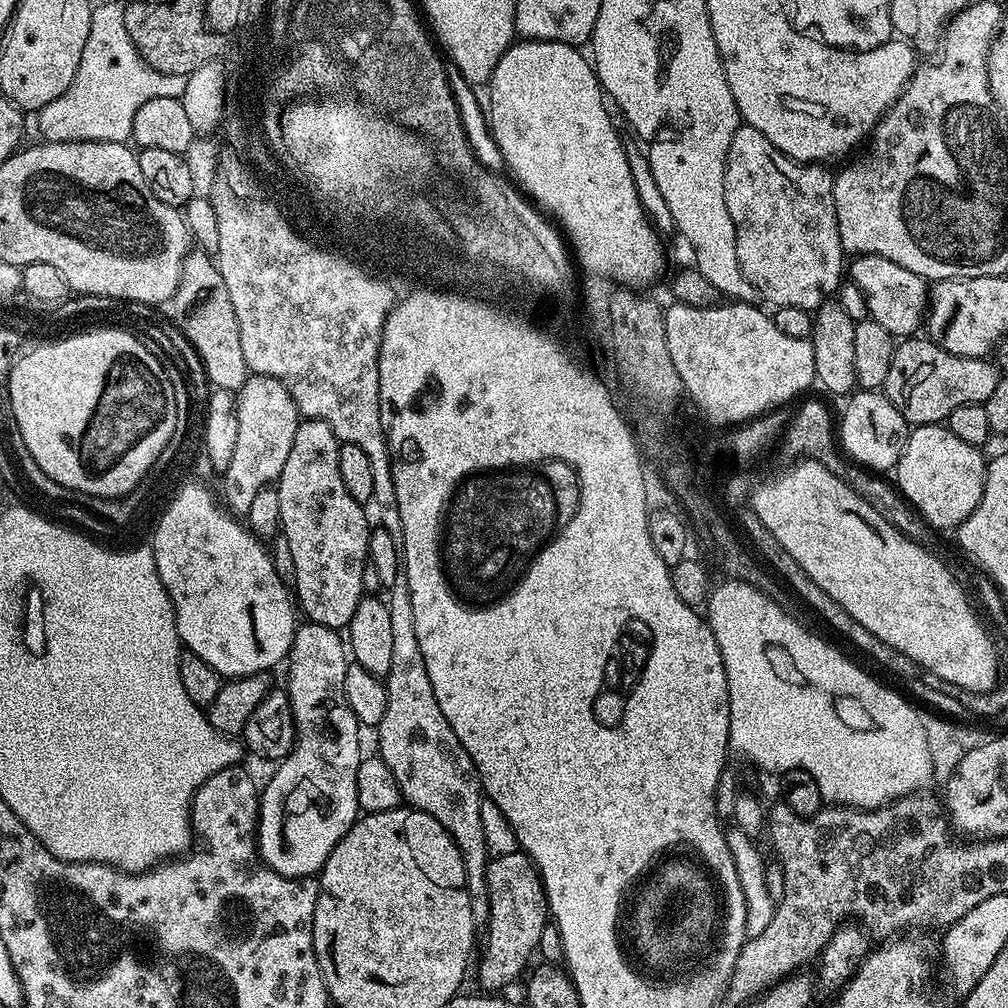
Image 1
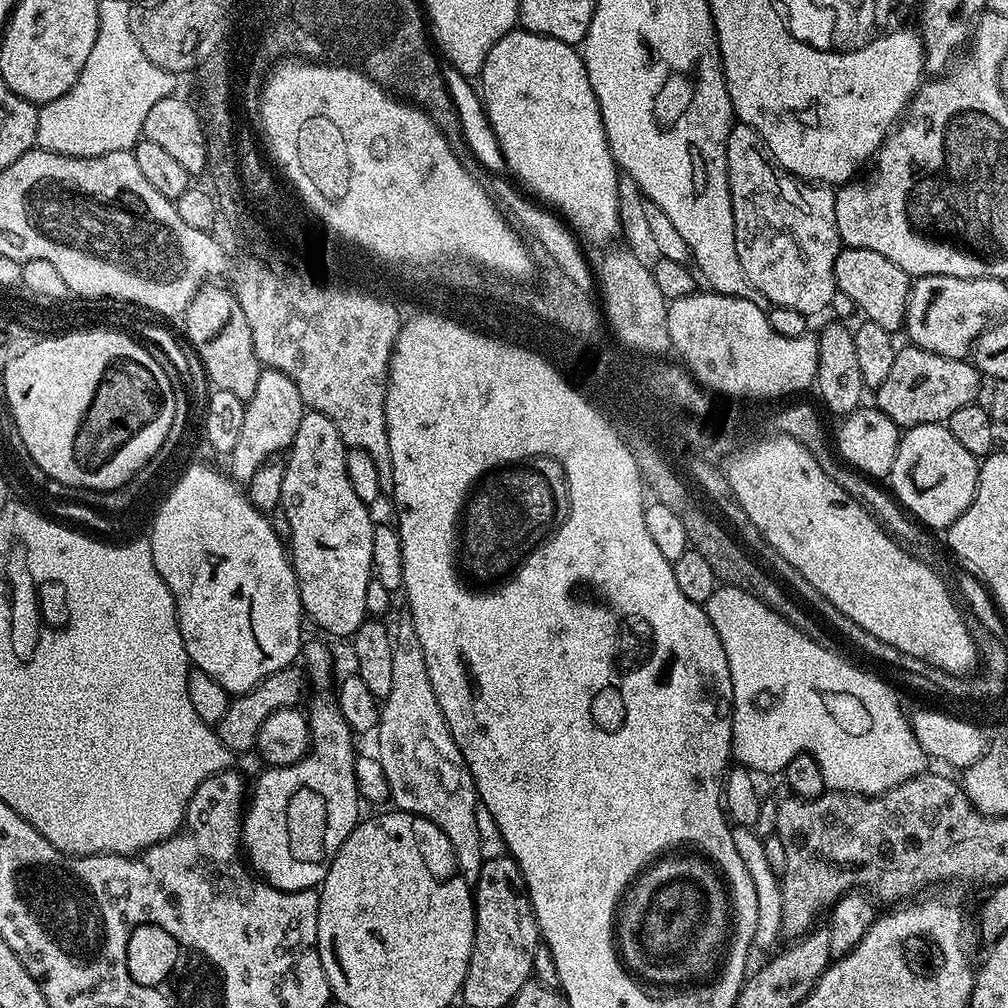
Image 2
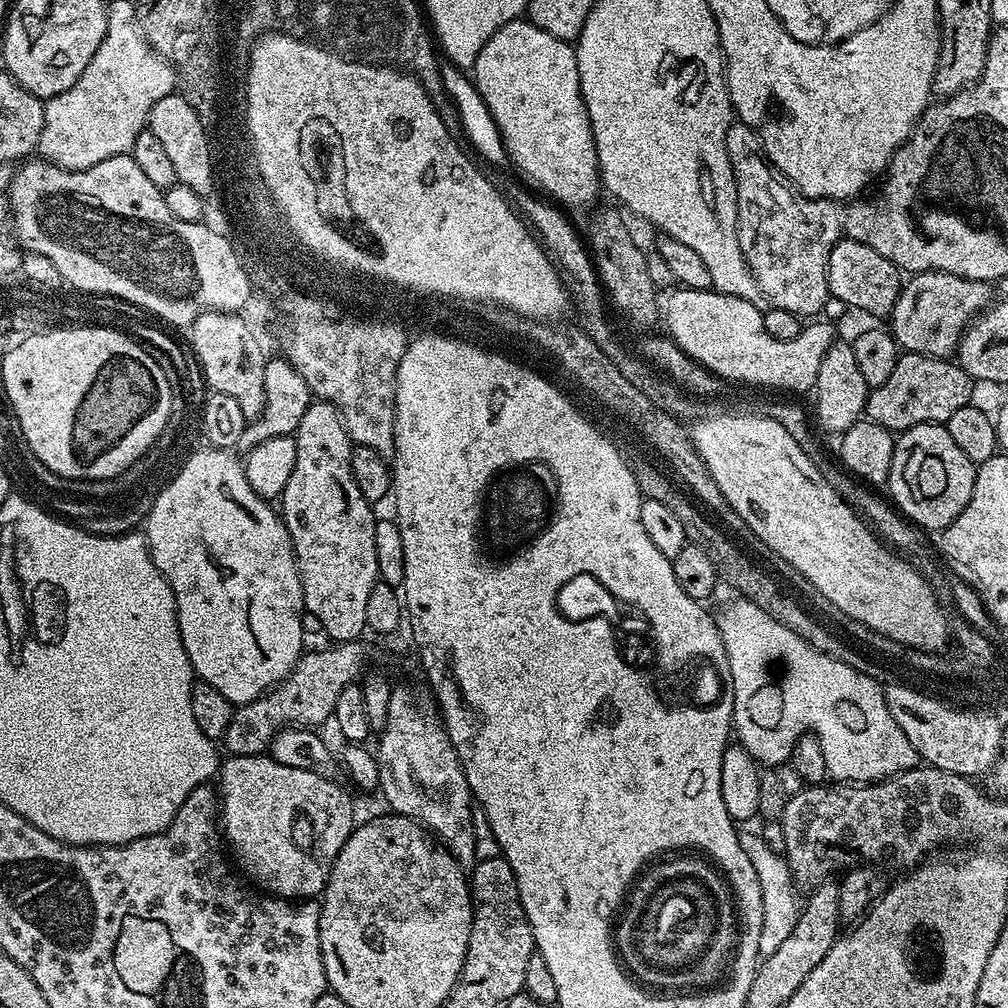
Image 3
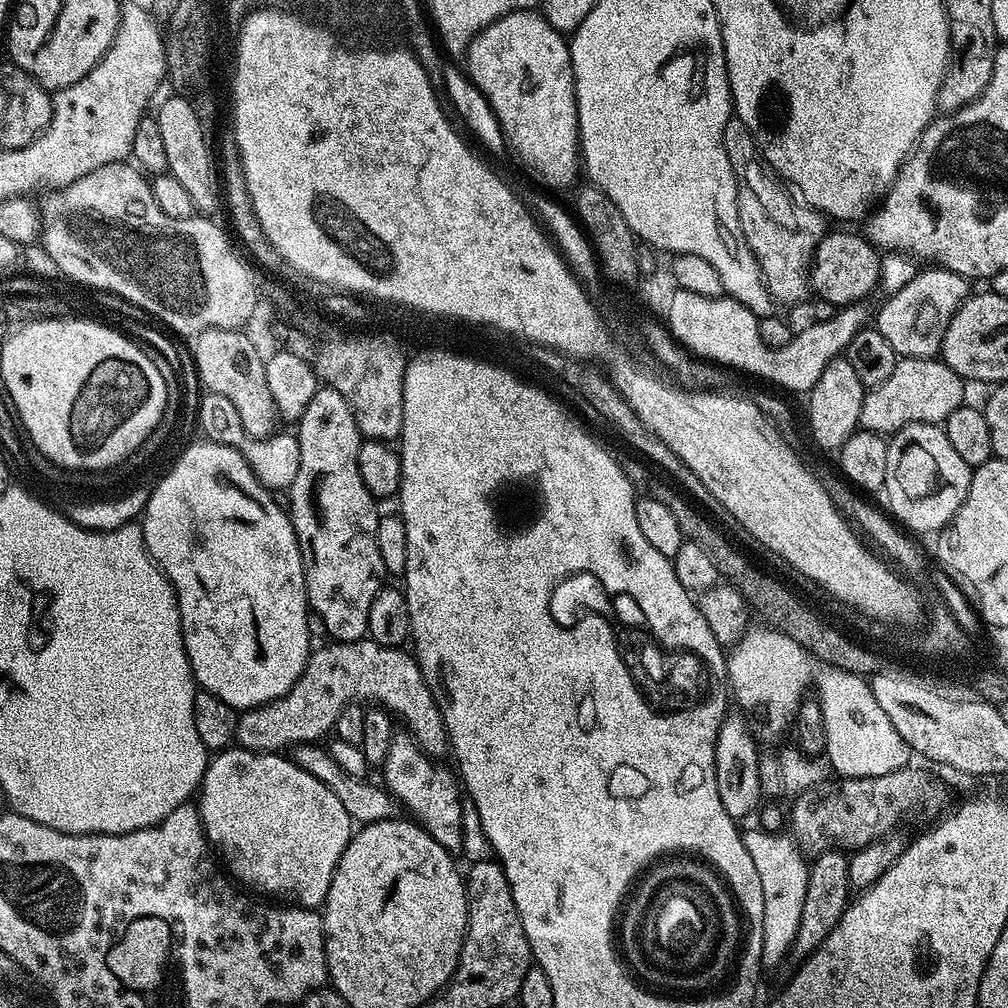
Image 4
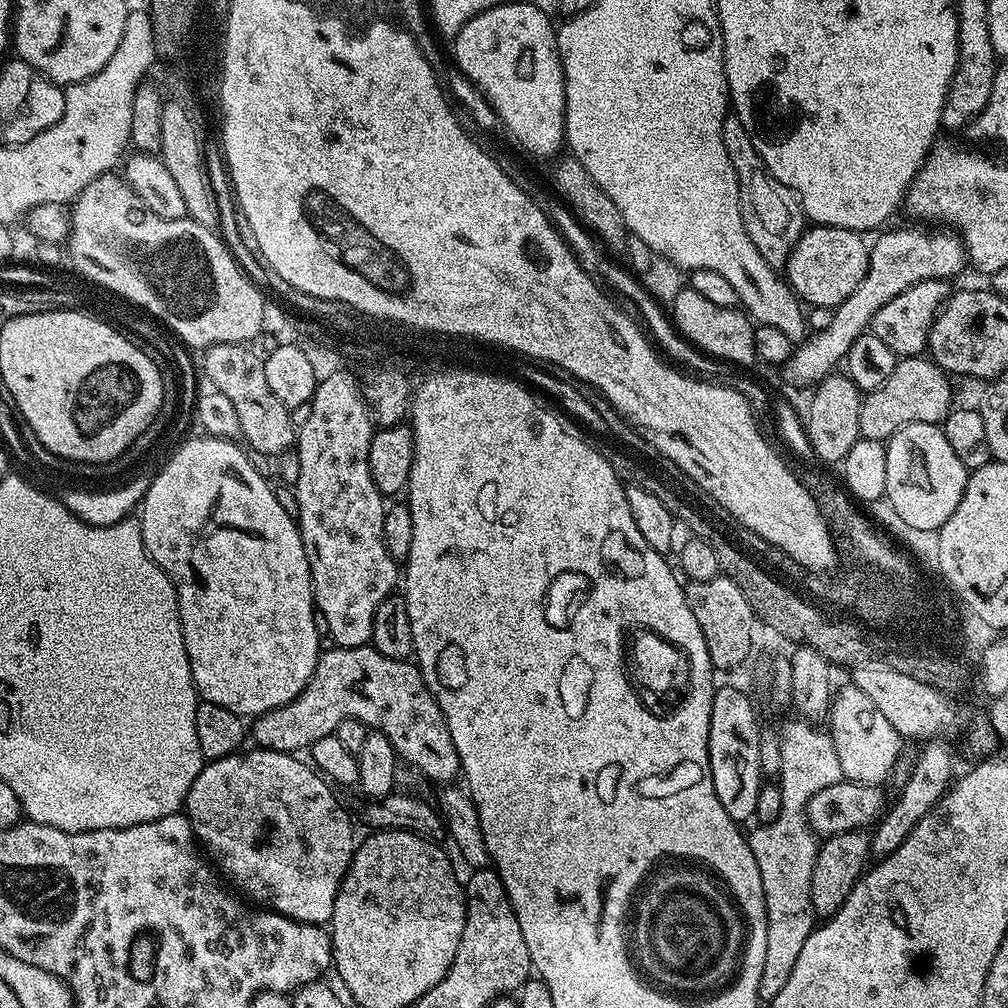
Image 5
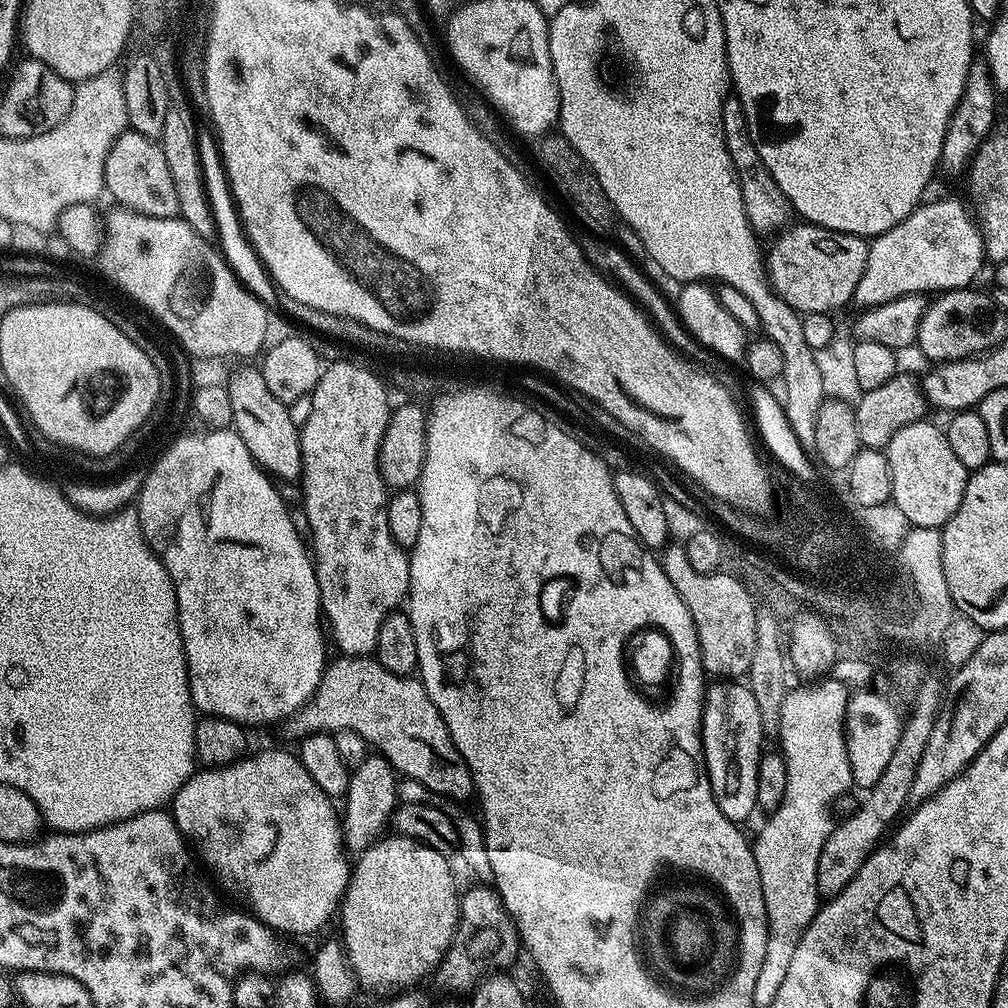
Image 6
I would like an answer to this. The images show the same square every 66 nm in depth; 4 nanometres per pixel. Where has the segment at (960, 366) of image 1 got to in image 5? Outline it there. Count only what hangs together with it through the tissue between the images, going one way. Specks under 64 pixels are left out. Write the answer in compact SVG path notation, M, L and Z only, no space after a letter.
M923 355L897 359L894 374L890 374L878 390L867 393L861 399L858 414L861 437L886 442L899 428L911 424L940 424L954 407L951 382L949 373Z

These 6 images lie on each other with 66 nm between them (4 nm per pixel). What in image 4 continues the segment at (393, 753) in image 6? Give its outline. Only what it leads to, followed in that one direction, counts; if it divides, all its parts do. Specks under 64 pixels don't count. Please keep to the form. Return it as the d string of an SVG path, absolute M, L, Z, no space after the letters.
M367 638L362 640L342 640L328 642L325 648L320 648L308 657L308 664L304 667L303 674L294 682L294 686L282 698L266 702L257 708L241 711L236 717L237 745L241 744L248 752L255 754L280 754L285 750L292 750L299 744L316 744L323 741L324 735L331 733L336 727L338 714L348 704L367 703L379 706L383 711L391 714L397 721L400 720L409 728L411 739L420 745L428 756L440 758L443 752L449 751L448 732L444 728L444 719L440 708L436 705L434 694L430 686L424 681L424 675L416 662L415 655L403 647L387 648L378 642Z

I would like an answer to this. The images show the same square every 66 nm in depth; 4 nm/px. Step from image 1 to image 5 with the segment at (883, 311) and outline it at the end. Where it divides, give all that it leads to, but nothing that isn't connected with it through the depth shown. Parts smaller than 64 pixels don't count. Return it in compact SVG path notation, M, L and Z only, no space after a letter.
M812 226L792 248L786 265L786 283L805 305L836 309L862 282L868 269L869 245L859 232Z

